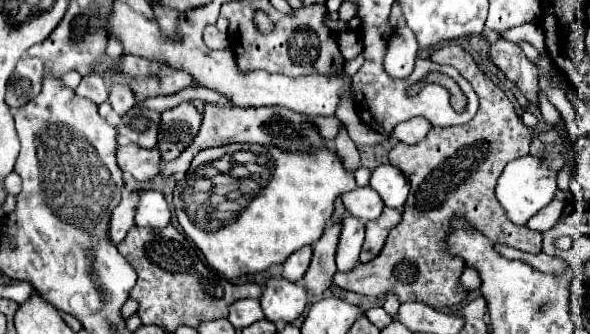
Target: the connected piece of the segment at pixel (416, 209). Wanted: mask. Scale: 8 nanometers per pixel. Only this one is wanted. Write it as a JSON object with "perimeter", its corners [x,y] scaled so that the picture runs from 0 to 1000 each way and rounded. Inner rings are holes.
{"perimeter":[[[754,135],[737,147],[727,177],[781,213],[812,290],[812,332],[788,374],[734,380],[707,434],[673,428],[663,446],[663,494],[680,506],[697,542],[697,578],[683,620],[683,656],[663,686],[649,751],[632,781],[605,787],[605,799],[592,817],[571,811],[564,847],[612,883],[639,889],[646,877],[666,877],[680,907],[714,901],[727,919],[751,925],[781,907],[795,877],[778,841],[788,781],[758,751],[754,716],[768,680],[768,656],[785,656],[836,728],[853,728],[890,757],[917,757],[917,692],[869,674],[839,596],[839,554],[853,500],[863,482],[893,464],[900,428],[900,398],[886,362],[880,362],[869,308],[812,213],[785,141]],[[768,428],[778,428],[771,452],[747,452],[761,446]]]}

